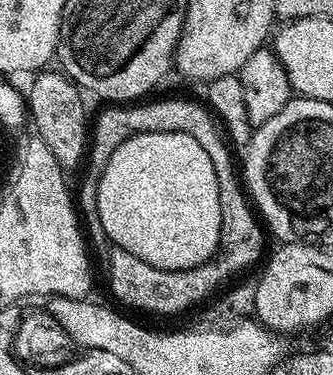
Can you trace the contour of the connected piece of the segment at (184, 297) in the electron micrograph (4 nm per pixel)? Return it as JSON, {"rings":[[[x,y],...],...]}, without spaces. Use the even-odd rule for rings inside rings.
{"rings":[[[153,99],[138,101],[133,105],[103,106],[106,108],[92,119],[92,134],[88,139],[88,162],[85,167],[87,166],[86,175],[90,181],[97,181],[104,173],[104,165],[108,165],[108,157],[112,157],[112,153],[116,153],[116,149],[120,149],[124,141],[128,141],[140,131],[159,131],[164,124],[169,130],[186,131],[196,137],[196,141],[200,141],[200,146],[204,148],[204,153],[208,153],[208,158],[212,160],[212,169],[216,169],[222,218],[220,241],[218,248],[214,250],[214,256],[207,263],[183,271],[156,269],[156,265],[148,265],[148,261],[140,261],[140,257],[132,257],[132,253],[127,251],[114,253],[110,259],[110,291],[120,302],[135,303],[140,310],[155,311],[158,315],[178,315],[197,303],[205,304],[211,297],[217,296],[231,280],[238,277],[233,275],[248,270],[258,258],[261,260],[262,246],[265,245],[267,236],[240,178],[239,164],[238,167],[234,164],[235,152],[224,138],[207,104],[202,101],[197,103],[194,99],[170,99],[162,107],[160,100]],[[150,101],[151,103],[146,103]],[[162,119],[166,123],[162,123]]]}

